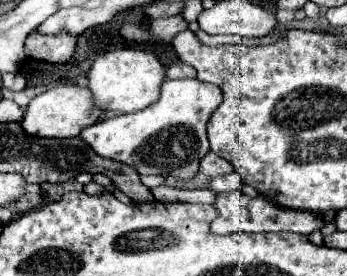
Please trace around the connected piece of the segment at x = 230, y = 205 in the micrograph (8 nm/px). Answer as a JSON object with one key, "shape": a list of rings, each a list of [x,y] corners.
{"shape":[[[230,191],[230,193],[220,193],[214,207],[218,209],[218,217],[212,223],[212,233],[218,235],[228,235],[228,233],[238,233],[238,231],[246,231],[246,233],[258,233],[258,231],[292,231],[292,233],[300,233],[300,235],[308,235],[312,231],[322,229],[324,221],[314,215],[314,213],[304,213],[304,211],[292,211],[292,209],[284,209],[272,201],[266,201],[264,197],[248,197],[244,195],[244,191]]]}

